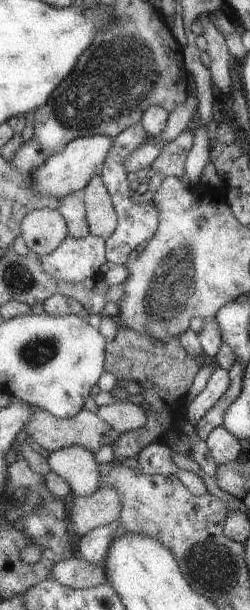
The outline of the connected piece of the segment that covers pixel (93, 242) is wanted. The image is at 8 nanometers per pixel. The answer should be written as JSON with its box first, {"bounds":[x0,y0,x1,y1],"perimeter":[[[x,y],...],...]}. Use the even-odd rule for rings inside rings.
{"bounds":[41,233,106,282],"perimeter":[[[91,233],[83,238],[67,238],[63,240],[53,253],[41,256],[43,270],[53,278],[67,282],[83,282],[90,276],[99,274],[99,268],[106,262],[106,239]]]}

